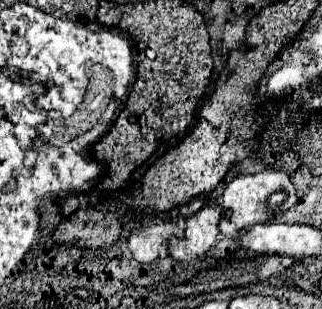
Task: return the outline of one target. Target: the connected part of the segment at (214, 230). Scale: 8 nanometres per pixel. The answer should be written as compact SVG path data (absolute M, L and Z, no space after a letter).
M203 207L199 213L187 219L185 237L169 241L169 255L177 263L187 263L203 257L217 243L221 219L223 219L221 209Z

